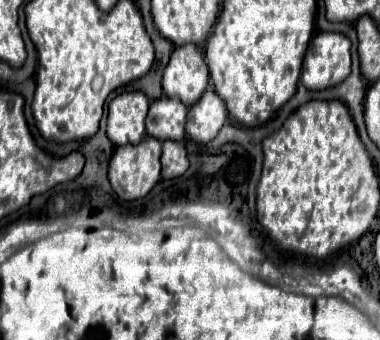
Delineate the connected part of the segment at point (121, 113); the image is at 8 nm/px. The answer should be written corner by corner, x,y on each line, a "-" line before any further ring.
124,92
108,104
108,138
112,144
138,144
146,136
148,96
144,92

